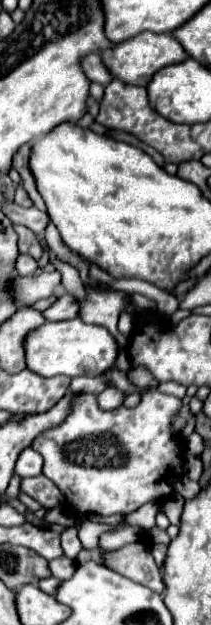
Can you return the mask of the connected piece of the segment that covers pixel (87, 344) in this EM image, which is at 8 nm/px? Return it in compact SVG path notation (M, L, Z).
M81 318L65 322L45 322L39 330L27 336L27 368L35 370L39 376L103 376L117 358L119 346L115 338L103 326L85 324Z

